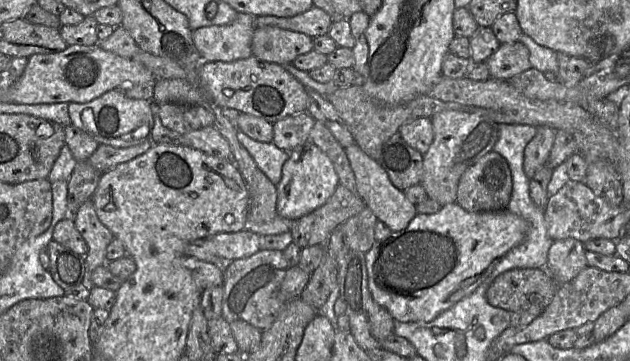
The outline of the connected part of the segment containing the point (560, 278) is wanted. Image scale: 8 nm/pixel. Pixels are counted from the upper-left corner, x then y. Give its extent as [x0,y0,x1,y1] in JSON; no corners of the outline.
[545,238,587,286]

